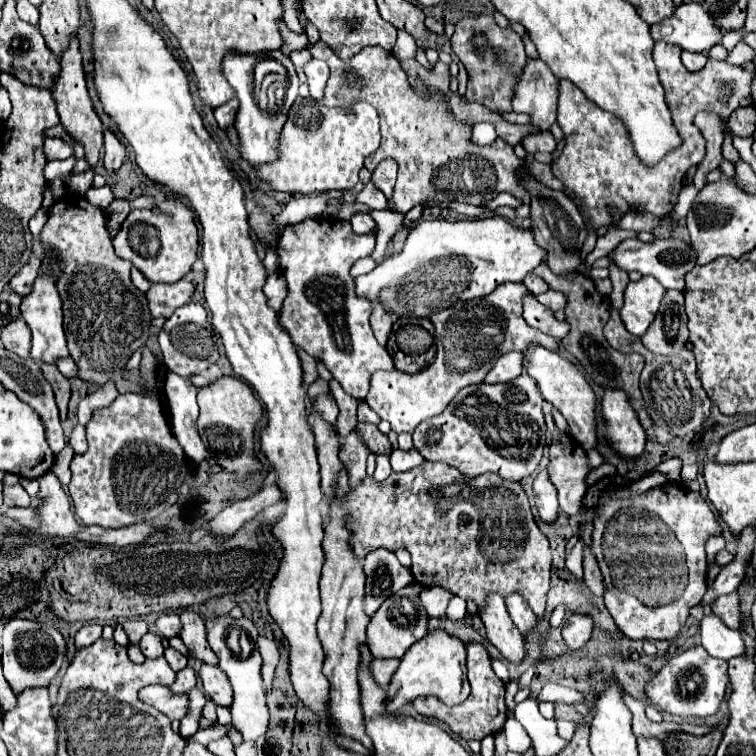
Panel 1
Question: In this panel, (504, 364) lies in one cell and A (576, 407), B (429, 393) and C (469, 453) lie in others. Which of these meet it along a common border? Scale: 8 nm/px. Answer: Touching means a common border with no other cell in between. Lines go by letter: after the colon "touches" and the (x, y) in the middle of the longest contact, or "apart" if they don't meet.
A: touches (521, 363)
B: touches (500, 356)
C: touches (503, 382)

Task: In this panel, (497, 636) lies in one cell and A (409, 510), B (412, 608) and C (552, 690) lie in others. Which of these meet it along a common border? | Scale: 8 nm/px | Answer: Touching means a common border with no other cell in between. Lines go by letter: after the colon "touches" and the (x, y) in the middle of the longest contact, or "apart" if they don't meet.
A: touches (489, 593)
B: apart
C: apart

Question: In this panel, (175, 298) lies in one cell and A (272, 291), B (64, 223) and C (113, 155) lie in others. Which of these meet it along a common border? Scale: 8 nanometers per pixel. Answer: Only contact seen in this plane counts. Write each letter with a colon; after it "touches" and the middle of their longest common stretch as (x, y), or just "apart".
A: apart
B: touches (147, 305)
C: apart

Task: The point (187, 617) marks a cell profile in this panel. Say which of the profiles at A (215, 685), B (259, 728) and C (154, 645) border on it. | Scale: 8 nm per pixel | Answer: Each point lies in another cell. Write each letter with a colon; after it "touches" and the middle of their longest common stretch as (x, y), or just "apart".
A: touches (210, 664)
B: touches (211, 648)
C: apart

